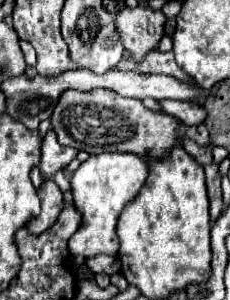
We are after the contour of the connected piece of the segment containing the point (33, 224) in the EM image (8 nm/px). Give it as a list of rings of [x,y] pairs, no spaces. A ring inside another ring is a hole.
[[[47,179],[45,185],[41,185],[39,189],[39,197],[41,197],[41,215],[27,223],[31,235],[41,235],[43,231],[47,231],[63,211],[63,195],[61,189],[55,185],[55,181]]]

